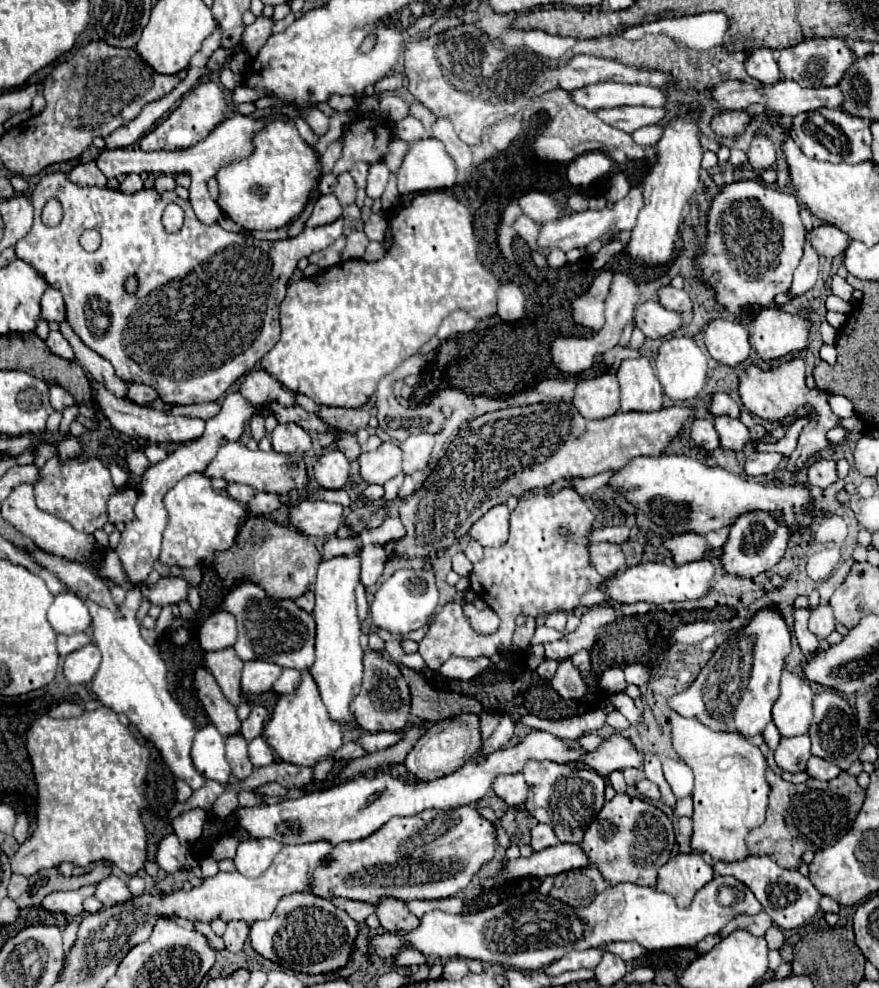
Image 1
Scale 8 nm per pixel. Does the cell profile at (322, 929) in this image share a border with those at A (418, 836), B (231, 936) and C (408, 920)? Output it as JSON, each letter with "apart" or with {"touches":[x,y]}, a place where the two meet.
{"A":{"touches":[319,895]},"B":{"touches":[248,933]},"C":"apart"}

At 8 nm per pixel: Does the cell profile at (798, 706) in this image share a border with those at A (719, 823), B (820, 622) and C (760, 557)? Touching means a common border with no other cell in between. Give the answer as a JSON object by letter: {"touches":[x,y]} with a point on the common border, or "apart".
{"A":"apart","B":"apart","C":"apart"}

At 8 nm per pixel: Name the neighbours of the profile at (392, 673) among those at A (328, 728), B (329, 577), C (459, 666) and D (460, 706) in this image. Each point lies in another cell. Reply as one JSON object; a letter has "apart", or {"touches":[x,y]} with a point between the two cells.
{"A":"apart","B":{"touches":[359,691]},"C":"apart","D":{"touches":[407,686]}}

